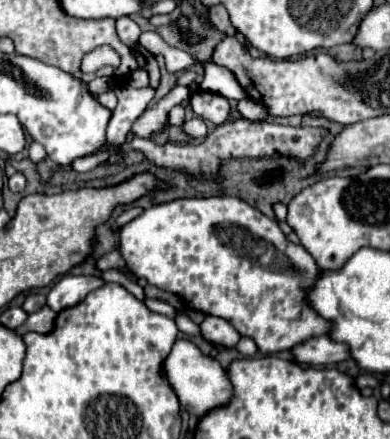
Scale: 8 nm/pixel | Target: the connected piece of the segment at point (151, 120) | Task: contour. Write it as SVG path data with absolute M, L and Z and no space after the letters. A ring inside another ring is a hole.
M175 88L165 98L161 98L153 108L147 108L131 126L133 136L137 138L153 138L161 134L169 122L169 110L175 104L181 104L181 100L189 98L189 88Z

